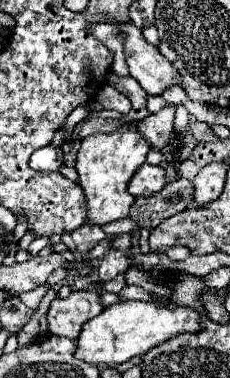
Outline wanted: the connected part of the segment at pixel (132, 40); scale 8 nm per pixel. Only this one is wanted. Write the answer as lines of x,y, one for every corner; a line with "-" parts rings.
113,22
113,26
121,32
129,74
141,84
147,94
157,96
165,88
179,84
173,64
161,58
159,50
145,40
141,28
137,28
133,22

